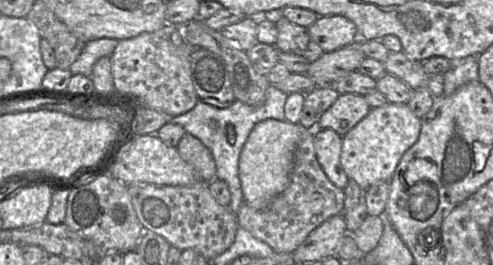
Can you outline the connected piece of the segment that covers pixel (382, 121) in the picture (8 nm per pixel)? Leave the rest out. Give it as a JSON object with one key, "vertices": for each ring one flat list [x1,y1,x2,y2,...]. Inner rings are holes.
{"vertices":[[387,103,371,108,343,137,341,166,350,181,366,190,376,183,389,182,404,153,417,142,420,131,421,119,407,104]]}

